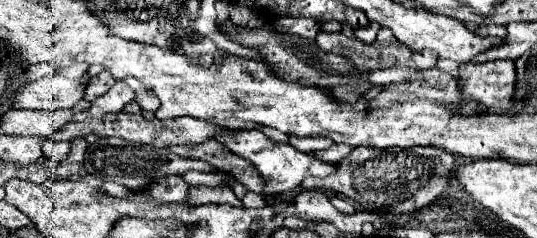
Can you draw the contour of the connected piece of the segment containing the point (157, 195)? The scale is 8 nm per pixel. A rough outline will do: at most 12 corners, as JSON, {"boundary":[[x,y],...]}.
{"boundary":[[181,176],[149,184],[155,199],[185,204],[190,185]]}

